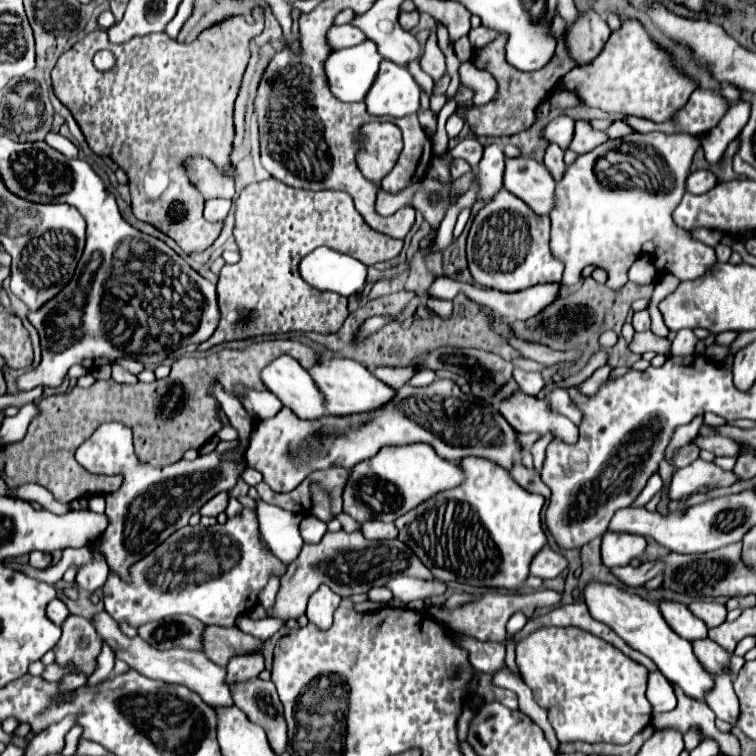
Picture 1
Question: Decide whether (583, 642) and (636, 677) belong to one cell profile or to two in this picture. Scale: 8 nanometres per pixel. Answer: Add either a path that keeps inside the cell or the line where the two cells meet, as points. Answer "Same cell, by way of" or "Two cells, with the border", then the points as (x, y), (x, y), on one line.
Same cell, by way of (603, 662), (621, 684)

